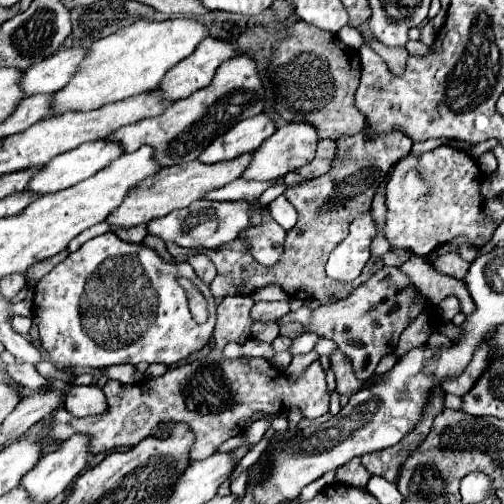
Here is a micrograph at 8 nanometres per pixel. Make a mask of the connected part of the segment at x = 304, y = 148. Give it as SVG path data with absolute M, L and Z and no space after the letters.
M287 123L261 143L261 147L251 155L251 163L247 165L247 169L243 171L241 177L249 179L249 181L269 181L269 179L283 177L289 171L293 171L295 167L303 167L313 161L317 141L319 141L319 137L317 137L315 127L307 127L307 123Z

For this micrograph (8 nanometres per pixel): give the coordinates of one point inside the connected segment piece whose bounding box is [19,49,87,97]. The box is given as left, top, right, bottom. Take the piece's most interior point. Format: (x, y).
(53, 73)

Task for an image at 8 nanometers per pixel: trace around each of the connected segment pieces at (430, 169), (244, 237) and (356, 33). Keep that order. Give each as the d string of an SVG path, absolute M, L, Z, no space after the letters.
M451 145L437 147L429 153L419 155L417 159L401 159L397 161L389 175L387 175L387 185L385 185L385 207L387 207L387 217L385 217L385 239L389 241L391 247L395 249L407 249L413 255L427 255L433 249L441 247L445 241L453 241L457 237L467 239L467 243L475 247L483 247L485 243L491 241L497 223L485 215L483 211L483 195L481 195L481 169L475 159L471 159L465 151L455 149Z
M265 209L263 225L243 229L239 239L261 265L275 265L283 253L285 229L275 219L271 219L271 213Z
M343 27L339 33L337 33L337 37L342 43L347 43L349 47L353 47L353 49L359 49L361 45L363 45L363 35L361 35L361 31L359 29L355 29L355 27Z

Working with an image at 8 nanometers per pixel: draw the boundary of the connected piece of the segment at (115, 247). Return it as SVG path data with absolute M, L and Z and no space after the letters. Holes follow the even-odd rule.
M107 231L99 237L93 237L79 251L71 253L65 261L61 261L35 285L33 297L33 315L37 319L43 349L57 367L85 365L91 369L99 369L119 363L179 363L189 353L201 349L209 341L215 325L215 309L217 305L213 301L209 285L197 277L197 273L187 261L179 265L165 263L145 243L127 243L119 239L115 231ZM179 277L191 279L195 289L199 289L199 293L207 299L209 319L205 323L199 325L193 321L189 313L187 293L177 283Z

